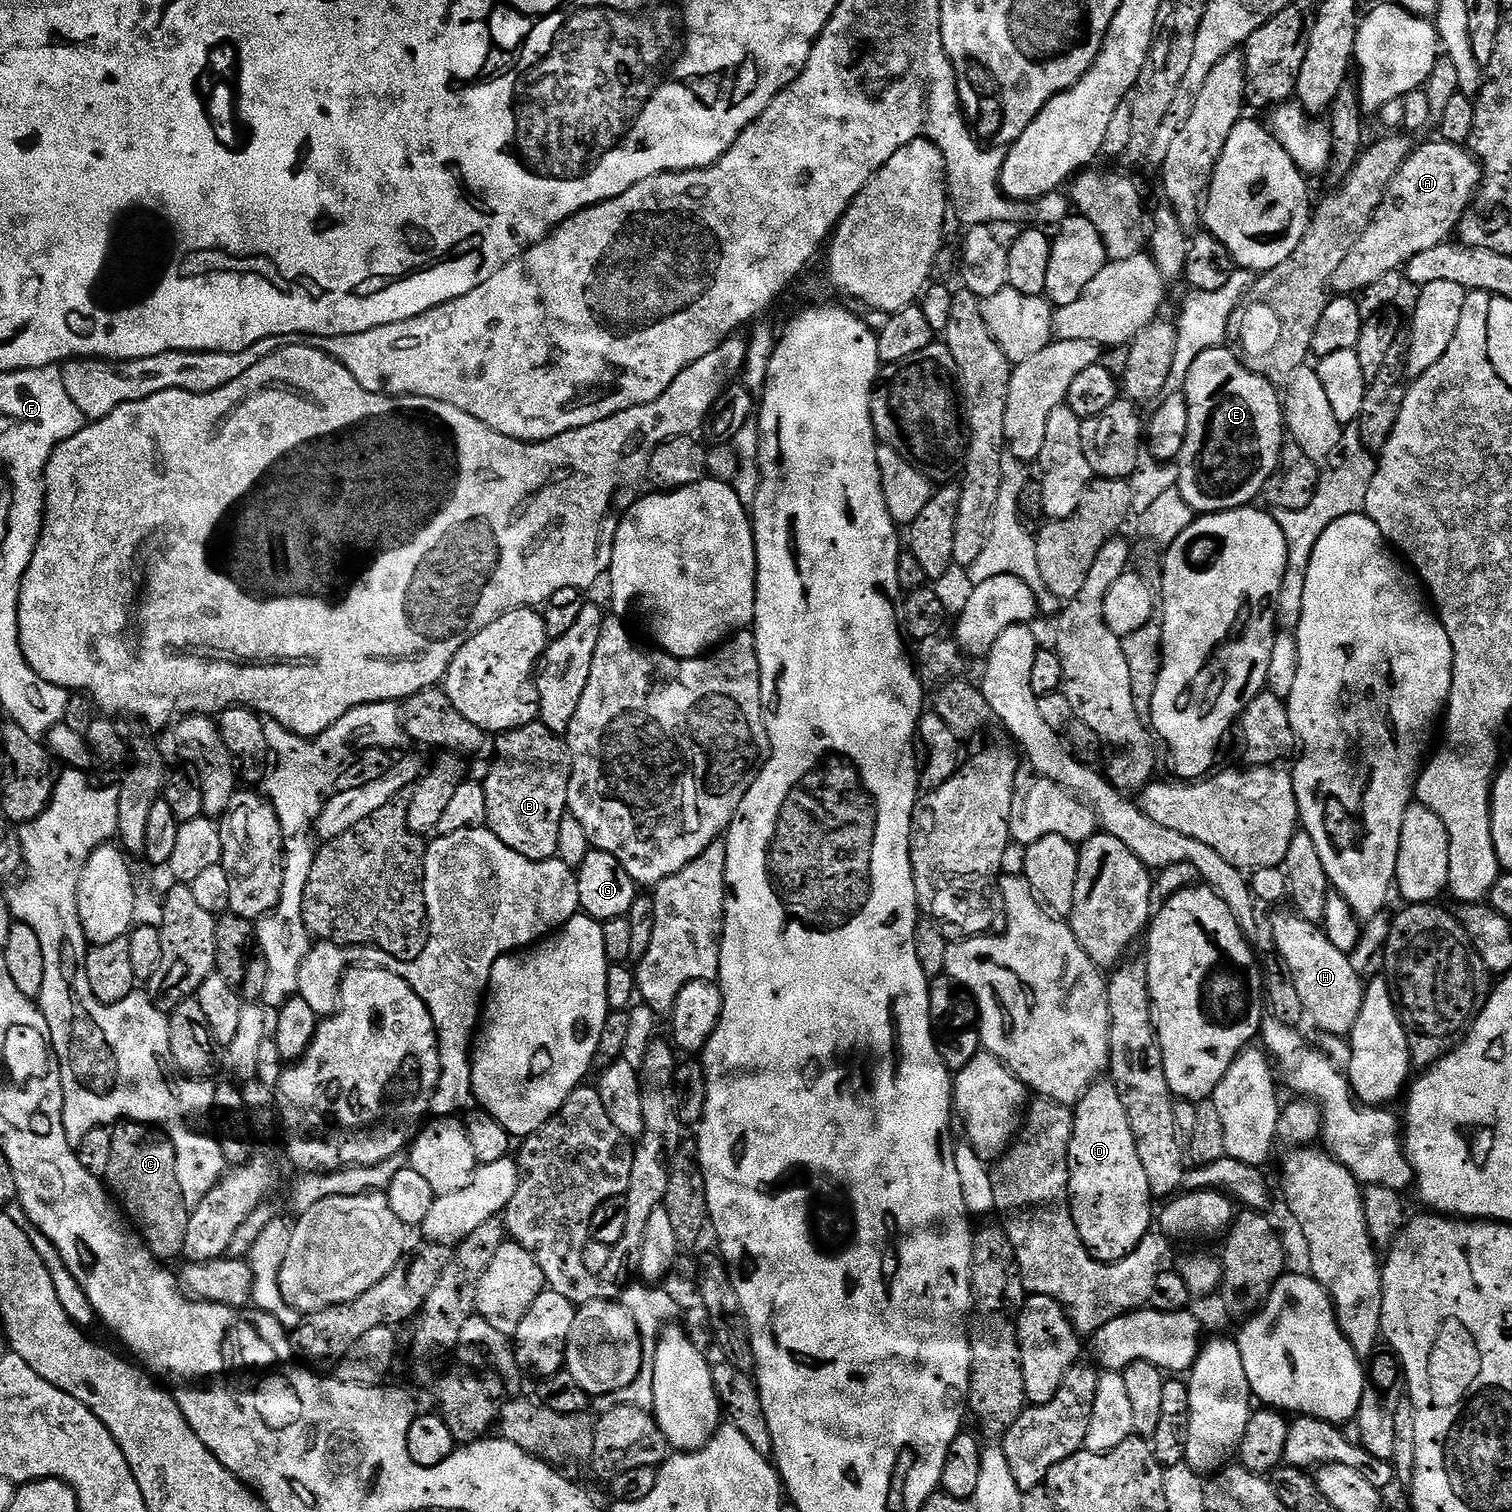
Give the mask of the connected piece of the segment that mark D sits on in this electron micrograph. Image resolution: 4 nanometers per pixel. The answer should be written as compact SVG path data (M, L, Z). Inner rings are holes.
M1097 1082L1080 1097L1074 1108L1074 1130L1072 1131L1072 1141L1070 1142L1070 1154L1068 1155L1068 1173L1070 1174L1070 1182L1068 1183L1068 1194L1072 1201L1072 1217L1074 1218L1074 1226L1078 1226L1078 1234L1082 1238L1082 1242L1087 1246L1088 1251L1096 1257L1097 1260L1105 1262L1115 1262L1118 1260L1129 1259L1140 1247L1144 1237L1149 1235L1151 1226L1154 1224L1154 1208L1152 1212L1152 1203L1154 1197L1150 1190L1150 1182L1146 1182L1146 1170L1142 1170L1142 1158L1138 1158L1138 1150L1136 1149L1136 1139L1130 1130L1130 1122L1126 1118L1126 1110L1122 1106L1122 1102L1118 1098L1118 1090L1116 1085L1111 1082Z

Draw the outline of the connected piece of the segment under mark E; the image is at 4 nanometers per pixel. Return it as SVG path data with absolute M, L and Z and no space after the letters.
M1221 346L1204 350L1195 359L1194 364L1189 370L1188 377L1185 380L1183 394L1188 403L1190 410L1190 426L1186 430L1186 442L1182 446L1178 457L1179 467L1179 483L1178 487L1182 494L1182 498L1192 507L1196 514L1211 514L1213 512L1229 512L1235 508L1247 508L1253 503L1252 500L1257 495L1263 493L1264 487L1268 485L1268 480L1280 467L1280 452L1286 443L1286 425L1284 422L1284 405L1282 396L1277 385L1271 384L1265 376L1259 376L1257 372L1252 371L1247 363L1235 351L1234 353L1228 349L1228 346Z

